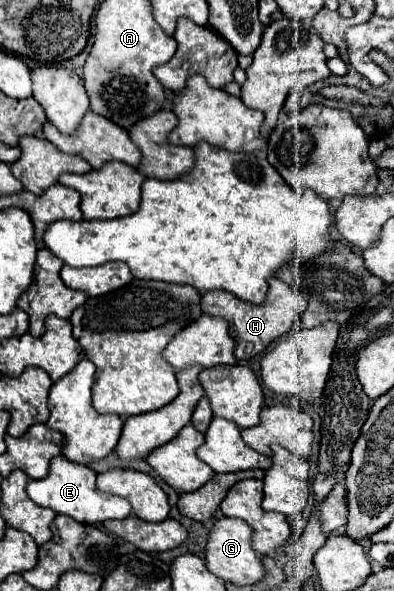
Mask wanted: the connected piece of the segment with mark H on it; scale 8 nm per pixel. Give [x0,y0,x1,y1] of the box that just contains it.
[202,278,308,360]

